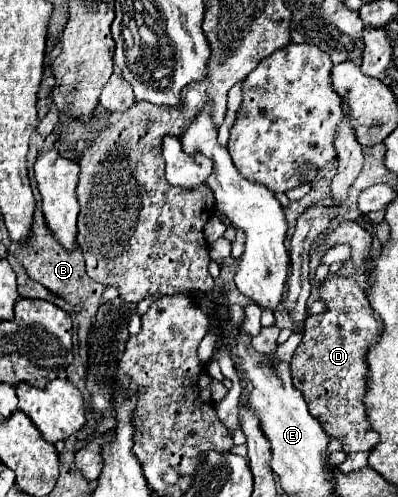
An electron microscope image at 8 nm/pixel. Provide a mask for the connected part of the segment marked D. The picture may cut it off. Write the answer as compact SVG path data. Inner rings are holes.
M328 276L320 286L320 298L328 304L328 310L306 318L304 340L290 362L292 382L304 394L308 410L320 420L328 436L338 436L344 442L346 454L368 452L378 444L378 434L370 426L364 406L368 382L366 354L380 340L382 322L354 278Z

